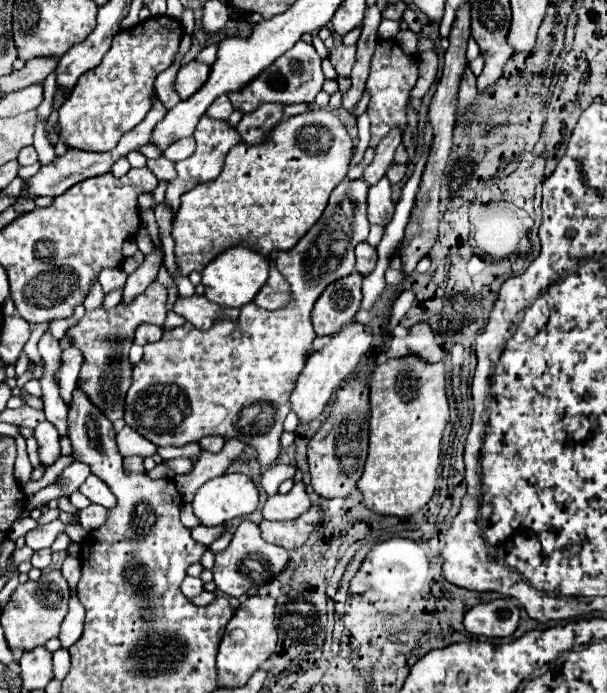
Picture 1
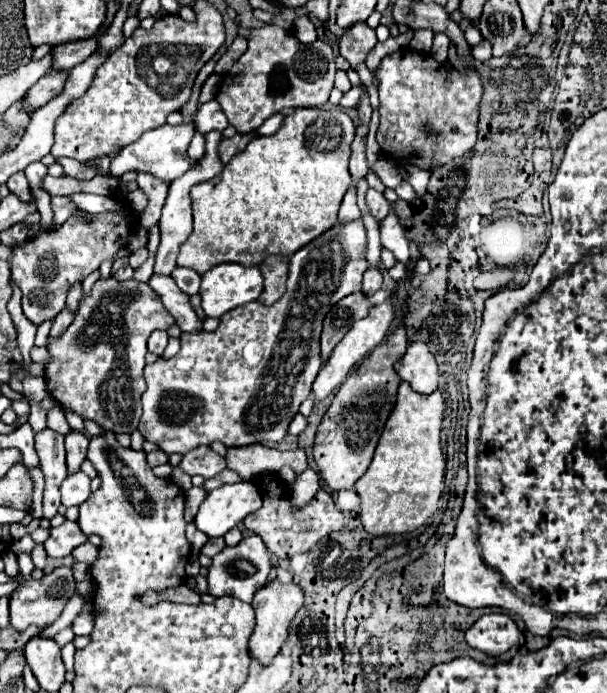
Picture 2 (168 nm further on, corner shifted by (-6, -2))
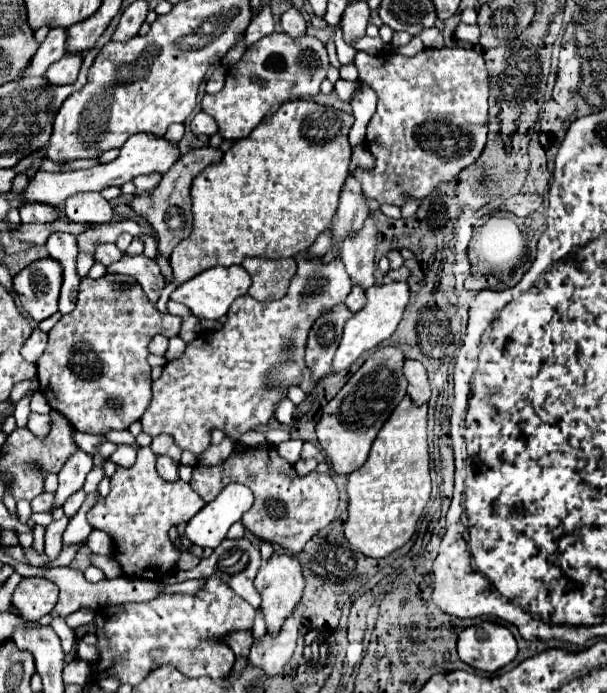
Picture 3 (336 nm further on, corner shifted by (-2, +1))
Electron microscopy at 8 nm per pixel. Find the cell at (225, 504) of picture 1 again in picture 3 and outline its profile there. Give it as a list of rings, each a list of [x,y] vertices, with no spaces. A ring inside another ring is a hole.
[[[230,483],[218,497],[206,503],[186,525],[186,537],[200,547],[218,547],[232,523],[252,507],[254,495],[240,483]]]

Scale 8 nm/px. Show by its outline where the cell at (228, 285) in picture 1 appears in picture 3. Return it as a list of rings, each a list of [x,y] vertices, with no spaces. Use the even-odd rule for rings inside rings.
[[[232,265],[232,267],[212,267],[208,271],[202,271],[194,279],[188,279],[186,283],[182,283],[170,295],[170,299],[188,305],[198,319],[220,319],[220,317],[226,315],[228,307],[232,305],[232,301],[238,295],[248,293],[248,287],[250,287],[250,275],[244,271],[244,267],[240,267],[240,265]]]

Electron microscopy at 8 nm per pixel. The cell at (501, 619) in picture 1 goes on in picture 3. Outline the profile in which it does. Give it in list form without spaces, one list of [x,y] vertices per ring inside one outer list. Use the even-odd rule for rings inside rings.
[[[494,621],[470,625],[458,635],[458,655],[464,663],[482,669],[498,671],[508,665],[518,653],[516,639],[508,627]]]

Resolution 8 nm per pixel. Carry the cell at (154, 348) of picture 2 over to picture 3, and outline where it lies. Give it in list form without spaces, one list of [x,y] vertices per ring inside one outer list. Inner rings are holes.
[[[154,335],[152,341],[150,341],[150,345],[148,345],[148,349],[150,349],[150,353],[154,353],[154,355],[164,355],[166,349],[168,349],[168,337]]]

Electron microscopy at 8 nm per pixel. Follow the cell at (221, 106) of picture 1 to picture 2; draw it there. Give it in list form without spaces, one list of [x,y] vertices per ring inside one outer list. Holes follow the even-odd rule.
[[[210,100],[198,108],[194,116],[194,126],[200,134],[208,134],[212,130],[222,132],[228,126],[228,120],[224,118],[224,112],[220,110],[220,106],[216,106],[216,100]]]

